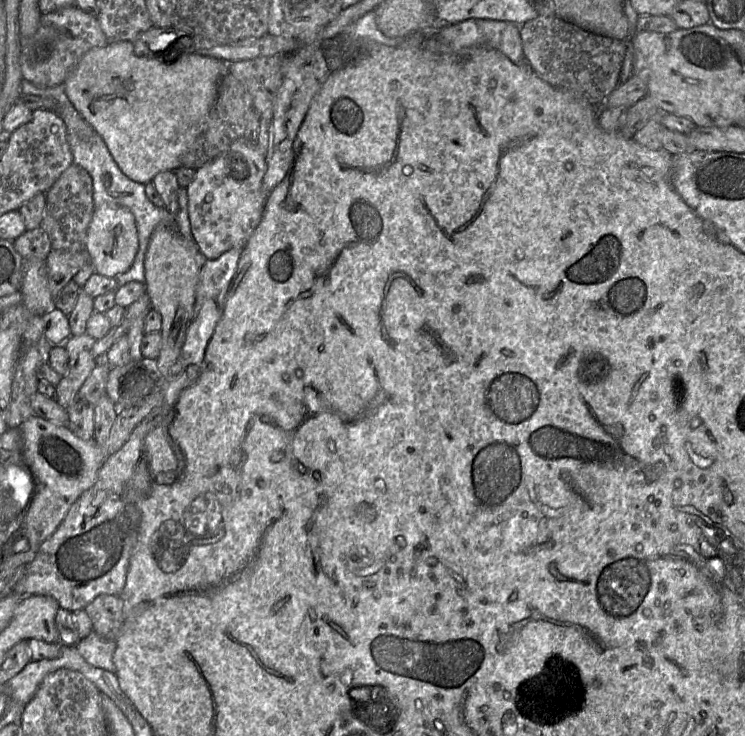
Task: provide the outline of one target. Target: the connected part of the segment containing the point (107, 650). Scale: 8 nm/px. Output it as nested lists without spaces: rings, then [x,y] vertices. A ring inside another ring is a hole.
[[[92,631],[88,636],[80,639],[75,647],[91,665],[115,673],[113,655],[116,643],[114,640],[104,639]]]

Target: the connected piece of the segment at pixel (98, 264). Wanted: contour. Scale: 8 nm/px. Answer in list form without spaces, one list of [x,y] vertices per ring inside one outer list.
[[[102,205],[94,209],[87,229],[86,249],[96,273],[108,278],[125,273],[133,264],[138,247],[136,222],[129,209],[119,205]]]

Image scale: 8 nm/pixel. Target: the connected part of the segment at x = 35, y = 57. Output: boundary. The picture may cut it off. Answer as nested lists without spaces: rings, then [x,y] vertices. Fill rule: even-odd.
[[[77,6],[62,8],[42,14],[36,33],[24,40],[20,35],[20,67],[25,80],[43,87],[64,83],[80,59],[89,50],[109,43],[96,17]]]

